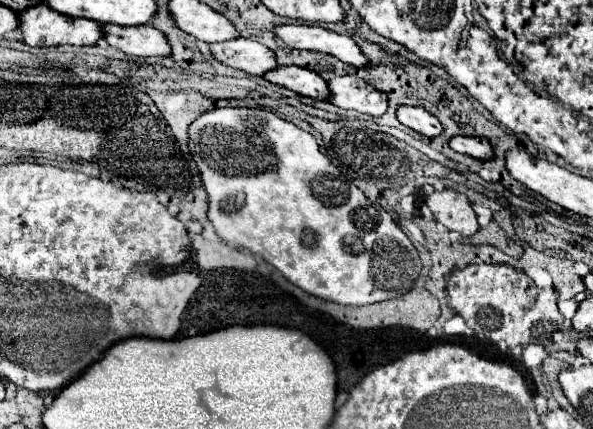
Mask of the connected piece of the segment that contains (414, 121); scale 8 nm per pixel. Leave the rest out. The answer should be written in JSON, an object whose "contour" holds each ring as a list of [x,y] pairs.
{"contour":[[[406,105],[400,107],[398,121],[402,125],[414,129],[420,135],[426,135],[426,137],[436,137],[436,135],[444,133],[442,123],[438,123],[438,119],[434,119],[434,115],[430,115],[422,107],[406,107]]]}

